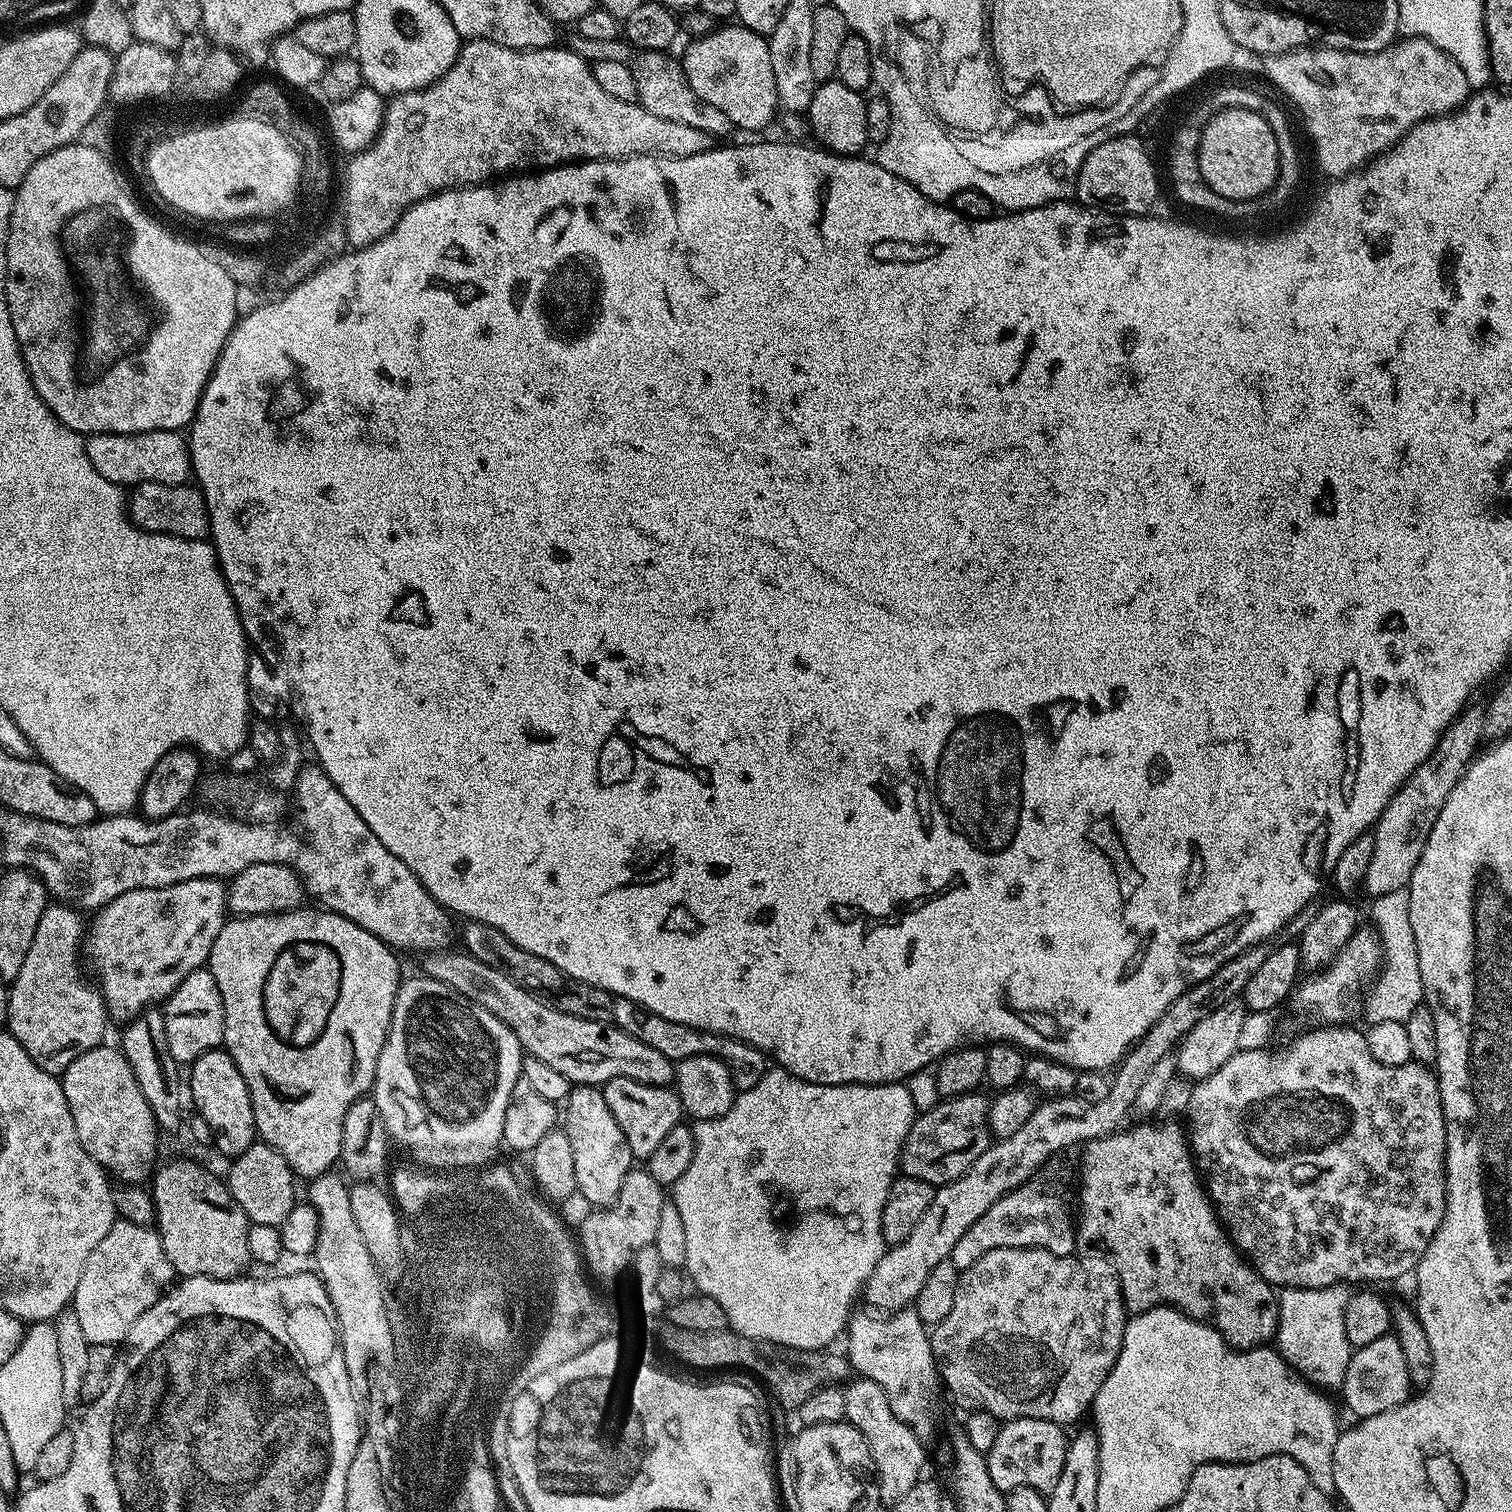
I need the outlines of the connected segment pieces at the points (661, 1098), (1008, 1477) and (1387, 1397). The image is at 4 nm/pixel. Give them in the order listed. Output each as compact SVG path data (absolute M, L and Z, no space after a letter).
M610 1078L602 1086L606 1106L610 1106L610 1114L614 1114L614 1122L618 1122L618 1127L622 1129L622 1134L626 1134L626 1142L630 1146L633 1157L646 1158L654 1154L654 1150L662 1143L662 1138L674 1130L674 1126L681 1123L682 1109L678 1094L671 1088L662 1086L646 1086L642 1082L634 1082L634 1078Z
M1018 1418L1001 1423L998 1438L986 1454L990 1478L1002 1493L1019 1488L1033 1488L1042 1493L1050 1493L1058 1486L1062 1466L1066 1463L1069 1437L1059 1424L1042 1418Z
M1395 1335L1377 1338L1370 1342L1370 1346L1362 1346L1353 1351L1342 1389L1344 1404L1353 1412L1353 1417L1363 1418L1394 1410L1394 1406L1405 1404L1413 1392L1410 1370L1406 1366L1402 1346L1397 1342Z

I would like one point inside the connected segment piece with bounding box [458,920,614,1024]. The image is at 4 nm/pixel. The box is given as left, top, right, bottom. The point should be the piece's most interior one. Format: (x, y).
(542, 978)

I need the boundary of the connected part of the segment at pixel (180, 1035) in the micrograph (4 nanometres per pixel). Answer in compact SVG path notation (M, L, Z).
M207 967L194 970L190 974L186 974L186 978L182 982L182 986L178 986L178 990L174 990L174 994L170 994L168 999L163 1001L162 1011L164 1021L166 1022L166 1046L170 1046L170 1054L181 1066L191 1066L202 1054L217 1051L224 1042L224 1007L222 1006L222 994L218 990L218 982L214 982L214 974L210 974Z

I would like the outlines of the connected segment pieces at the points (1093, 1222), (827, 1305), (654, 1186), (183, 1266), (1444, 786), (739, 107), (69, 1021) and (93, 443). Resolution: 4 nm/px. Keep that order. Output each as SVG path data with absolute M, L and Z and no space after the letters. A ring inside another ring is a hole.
M1140 1122L1133 1128L1125 1127L1119 1132L1113 1132L1110 1136L1103 1136L1097 1140L1083 1145L1084 1157L1080 1160L1080 1172L1078 1168L1078 1180L1080 1176L1080 1200L1078 1196L1078 1231L1076 1242L1079 1251L1097 1252L1100 1256L1108 1256L1113 1264L1114 1275L1120 1281L1120 1293L1124 1295L1124 1306L1128 1310L1143 1310L1157 1306L1171 1306L1180 1309L1188 1316L1196 1320L1203 1320L1218 1329L1223 1334L1224 1340L1230 1347L1237 1350L1245 1348L1263 1348L1269 1342L1275 1341L1276 1331L1280 1325L1280 1301L1278 1292L1271 1284L1267 1284L1261 1278L1256 1269L1247 1263L1239 1248L1233 1244L1219 1215L1213 1205L1211 1196L1204 1186L1203 1179L1196 1167L1196 1161L1192 1155L1189 1137L1185 1129L1176 1125L1176 1122L1160 1122L1164 1124L1148 1124L1152 1122Z
M773 1067L764 1077L762 1082L758 1082L758 1086L750 1086L750 1090L740 1092L737 1095L734 1106L730 1106L730 1110L726 1110L726 1114L722 1114L722 1118L710 1118L709 1120L698 1120L691 1125L694 1134L694 1159L690 1162L689 1169L686 1174L682 1174L682 1178L678 1178L676 1184L671 1185L670 1200L671 1203L678 1206L678 1214L682 1214L682 1227L686 1230L686 1272L690 1277L695 1291L701 1296L709 1296L714 1298L714 1302L718 1302L718 1306L722 1306L722 1310L726 1310L728 1315L728 1323L731 1331L740 1332L746 1338L758 1338L766 1342L774 1342L782 1346L790 1346L798 1350L818 1350L819 1348L827 1349L836 1339L841 1339L842 1333L847 1329L850 1317L853 1315L854 1309L857 1307L856 1295L865 1291L870 1274L878 1266L878 1262L884 1257L886 1245L884 1243L884 1207L886 1206L886 1198L890 1194L890 1186L892 1181L897 1179L898 1169L901 1167L901 1153L904 1151L904 1144L907 1142L907 1135L910 1134L912 1123L915 1122L918 1115L914 1102L911 1101L910 1090L907 1083L898 1084L811 1084L805 1080L799 1080L797 1076L791 1076L785 1072L783 1068Z
M633 1167L622 1182L622 1190L616 1203L607 1210L592 1210L580 1224L578 1247L587 1271L592 1276L616 1276L619 1272L627 1273L632 1267L633 1258L643 1248L655 1245L658 1218L662 1215L664 1203L665 1185L654 1182L654 1178L643 1167Z
M172 1160L169 1164L163 1164L155 1169L151 1177L150 1191L156 1204L155 1227L160 1233L162 1250L166 1250L166 1258L170 1258L172 1263L173 1273L181 1277L212 1276L215 1280L239 1277L243 1273L240 1271L250 1264L246 1246L246 1234L250 1222L238 1206L238 1202L234 1202L227 1183L192 1160Z
M1465 707L1448 725L1430 758L1426 758L1426 762L1422 762L1422 766L1418 766L1410 778L1406 778L1371 829L1374 854L1370 857L1370 866L1362 885L1363 891L1369 892L1369 897L1375 898L1407 888L1414 874L1414 866L1418 866L1418 858L1422 858L1426 838L1430 838L1430 830L1434 830L1434 822L1438 822L1438 814L1442 814L1446 798L1450 798L1450 790L1454 790L1456 783L1464 777L1464 772L1481 747L1480 740L1485 739L1485 709L1472 707Z
M732 22L705 36L695 37L691 43L682 55L682 67L694 94L698 94L700 100L710 102L710 106L718 106L737 129L762 131L778 113L769 41L754 30Z
M59 902L49 903L48 909L42 914L42 918L38 918L38 930L34 930L34 942L30 942L30 950L26 953L26 959L22 962L22 970L18 970L18 978L10 981L8 990L7 1031L11 1032L12 1037L22 1046L22 1050L26 1050L26 1054L30 1054L30 1058L34 1058L34 1062L38 1062L38 1066L42 1066L42 1070L46 1070L55 1077L63 1074L66 1066L70 1066L70 1062L74 1062L74 1058L86 1054L86 1050L94 1050L101 1047L105 1043L104 1031L107 1030L108 1024L110 1025L108 1007L104 1005L103 991L99 987L92 988L91 982L84 977L84 972L80 969L80 956L82 960L82 949L86 944L86 920L83 920L80 916L83 915L77 909L69 908L66 904Z
M93 432L85 439L84 445L86 458L90 458L90 462L94 464L94 470L98 470L102 478L121 486L131 486L142 482L183 484L192 476L192 459L188 453L188 442L180 432L143 432L142 434Z

